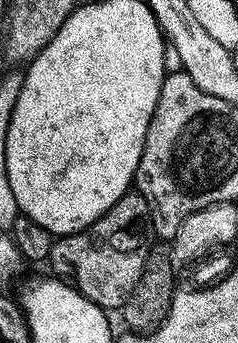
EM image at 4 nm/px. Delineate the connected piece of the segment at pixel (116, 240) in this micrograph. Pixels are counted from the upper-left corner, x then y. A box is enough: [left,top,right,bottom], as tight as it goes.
[47,190,153,310]

